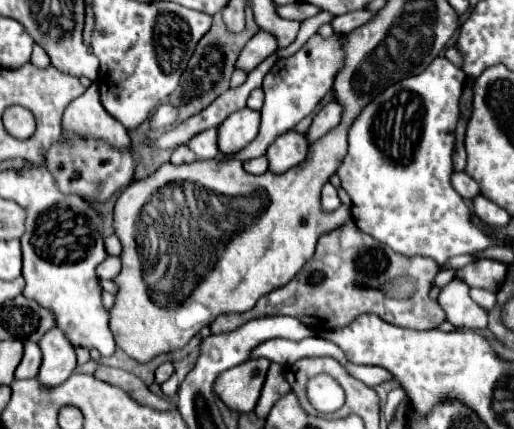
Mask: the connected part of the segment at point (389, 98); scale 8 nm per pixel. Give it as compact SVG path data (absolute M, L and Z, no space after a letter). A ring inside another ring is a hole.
M434 58L418 76L408 76L380 92L348 132L348 154L338 168L342 188L352 198L358 228L398 254L420 254L444 264L458 254L496 246L470 224L470 210L450 186L454 128L466 74L446 58Z

